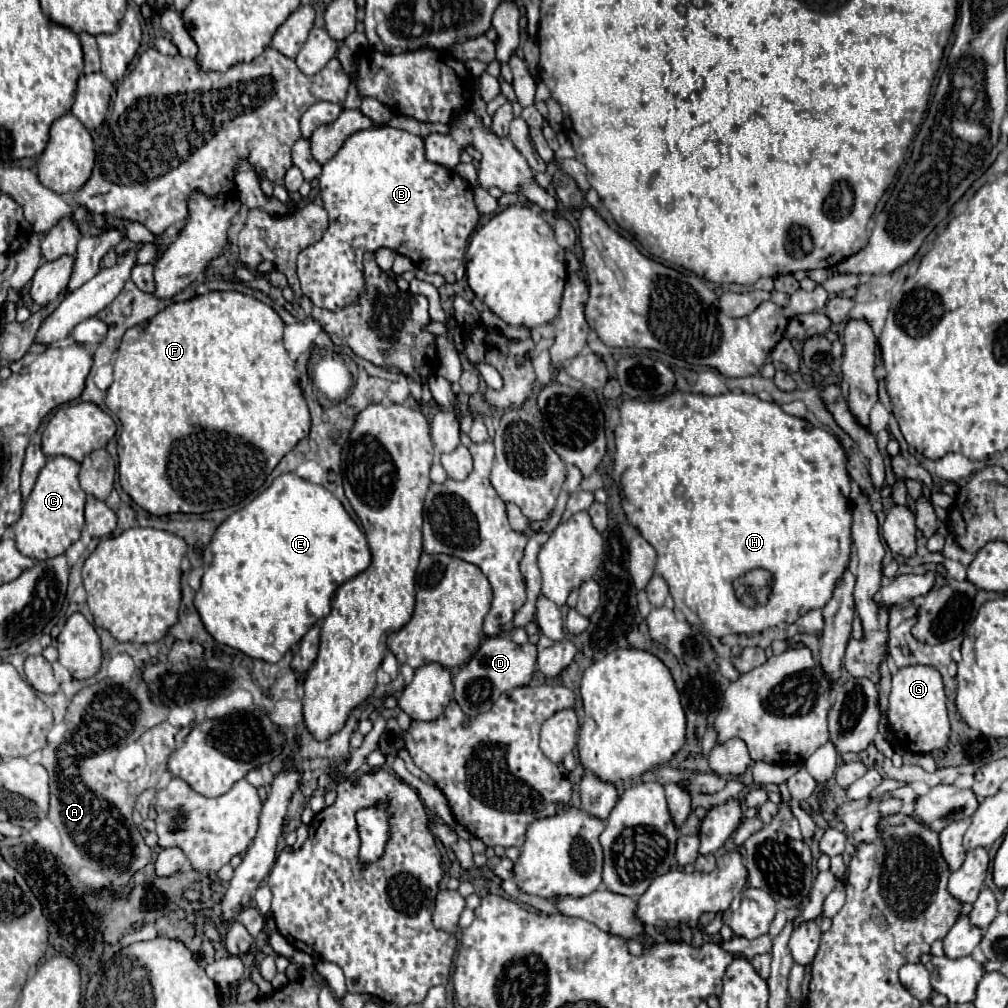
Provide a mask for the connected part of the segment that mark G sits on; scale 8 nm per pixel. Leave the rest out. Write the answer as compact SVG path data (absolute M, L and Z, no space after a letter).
M926 665L902 667L898 669L896 675L892 675L888 725L890 733L898 739L898 743L912 753L932 753L948 743L950 723L946 713L946 695L942 677L934 667Z

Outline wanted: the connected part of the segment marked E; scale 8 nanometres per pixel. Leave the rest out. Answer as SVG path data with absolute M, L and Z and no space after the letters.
M284 473L254 501L218 525L202 559L206 573L194 605L206 631L218 643L234 647L248 657L276 663L314 623L330 613L334 591L370 565L370 549L364 533L328 489L308 483L294 473Z

